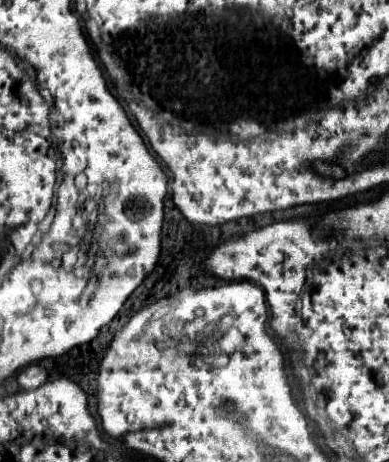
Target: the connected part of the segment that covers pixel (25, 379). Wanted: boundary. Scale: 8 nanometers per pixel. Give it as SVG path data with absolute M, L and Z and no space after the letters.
M30 365L18 371L18 385L22 391L30 391L36 389L38 385L42 385L48 379L46 369L42 369L40 365Z

